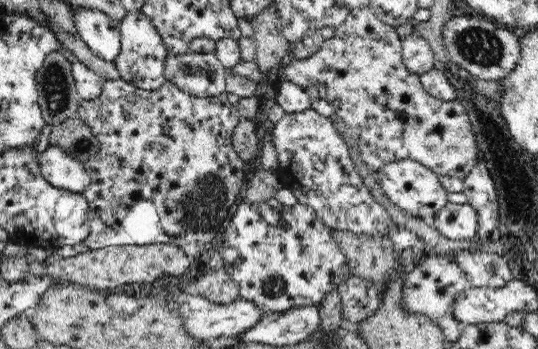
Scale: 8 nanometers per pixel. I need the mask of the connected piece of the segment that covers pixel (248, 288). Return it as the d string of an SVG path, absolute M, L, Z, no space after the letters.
M244 201L237 206L231 220L224 225L218 251L224 260L224 267L238 284L240 298L250 300L260 306L266 314L283 312L295 307L320 303L329 292L337 289L352 274L346 256L313 209L301 203L281 206L279 219L281 226L271 226L261 218L251 202Z

